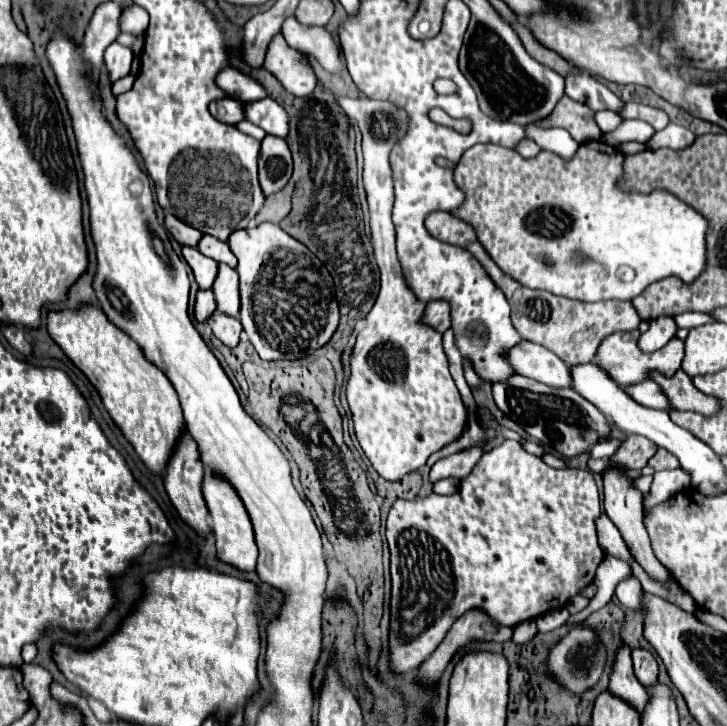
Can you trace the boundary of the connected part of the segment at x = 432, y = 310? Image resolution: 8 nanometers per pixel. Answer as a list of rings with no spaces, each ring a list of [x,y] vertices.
[[[429,302],[421,316],[421,324],[429,324],[437,328],[437,332],[445,332],[449,328],[449,304],[447,302]]]

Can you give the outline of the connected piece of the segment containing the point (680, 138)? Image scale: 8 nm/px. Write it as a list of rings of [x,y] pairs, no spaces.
[[[669,124],[667,128],[653,134],[653,138],[647,142],[647,148],[671,148],[671,150],[683,150],[689,148],[695,142],[695,134],[683,126]]]

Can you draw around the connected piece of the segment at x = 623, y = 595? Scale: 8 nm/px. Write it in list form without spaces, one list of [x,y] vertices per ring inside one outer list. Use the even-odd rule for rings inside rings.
[[[629,578],[629,580],[621,582],[621,584],[617,584],[615,596],[617,596],[617,600],[619,600],[623,606],[641,612],[641,596],[643,596],[643,588],[641,588],[641,584],[639,584],[637,578]]]

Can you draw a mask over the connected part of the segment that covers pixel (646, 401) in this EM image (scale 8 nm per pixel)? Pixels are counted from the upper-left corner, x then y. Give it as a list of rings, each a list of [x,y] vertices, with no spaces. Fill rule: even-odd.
[[[651,380],[625,386],[625,392],[629,392],[629,396],[633,396],[633,400],[637,400],[641,406],[659,408],[659,410],[667,410],[667,408],[669,408],[669,402],[667,402],[665,394],[663,394],[661,388],[659,388],[657,384],[653,384]]]

